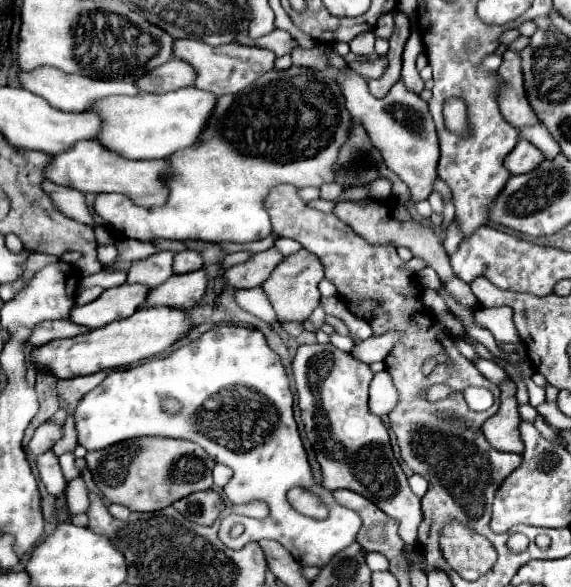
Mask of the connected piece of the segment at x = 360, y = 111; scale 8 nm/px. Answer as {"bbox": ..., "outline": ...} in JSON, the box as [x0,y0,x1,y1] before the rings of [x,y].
{"bbox":[335,68,439,200],"outline":[[[343,68],[341,72],[337,72],[335,82],[339,84],[341,94],[345,98],[345,108],[351,112],[353,118],[357,118],[365,126],[373,146],[381,150],[387,168],[393,170],[407,184],[411,200],[425,200],[433,190],[439,158],[437,132],[433,118],[427,110],[427,102],[423,102],[417,94],[405,90],[403,82],[397,82],[385,98],[375,98],[367,88],[367,80],[351,68]]]}

